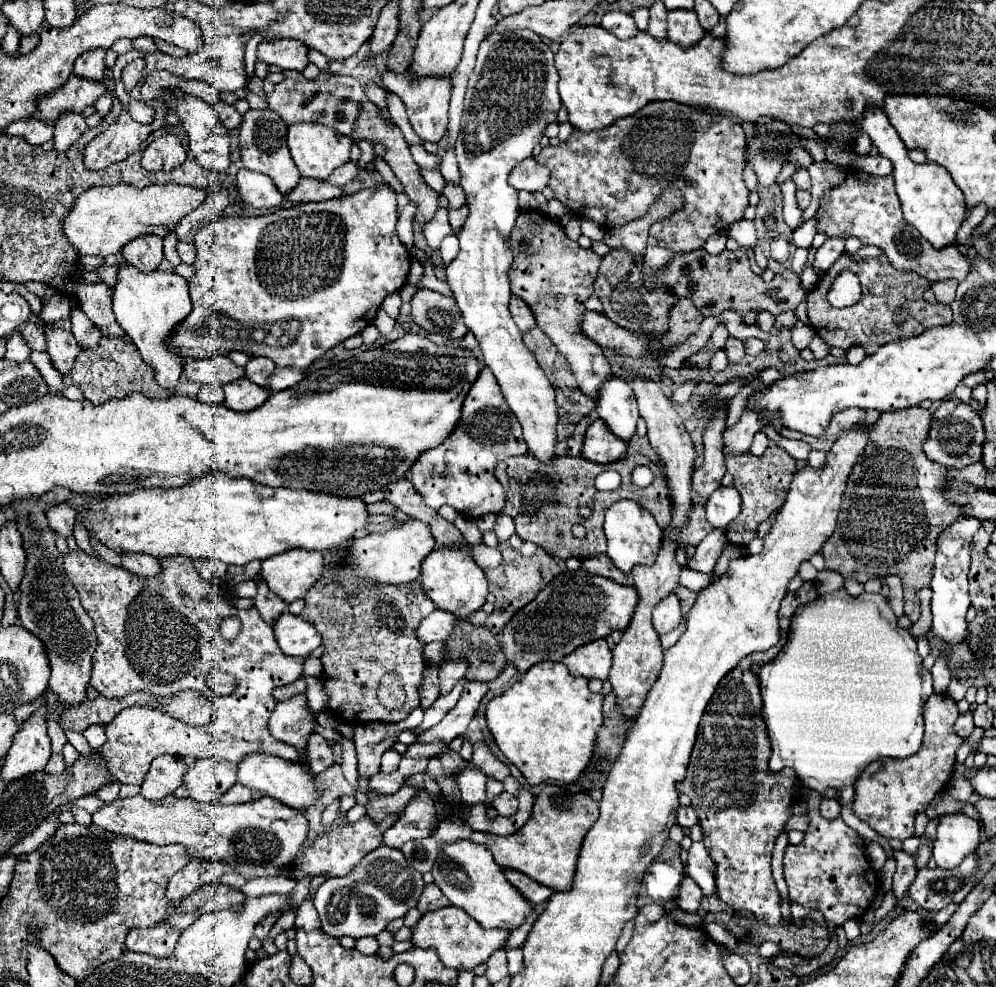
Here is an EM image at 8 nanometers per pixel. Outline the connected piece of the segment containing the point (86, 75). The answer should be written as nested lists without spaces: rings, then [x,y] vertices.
[[[92,49],[82,53],[74,63],[74,75],[90,81],[102,81],[104,79],[104,51]]]

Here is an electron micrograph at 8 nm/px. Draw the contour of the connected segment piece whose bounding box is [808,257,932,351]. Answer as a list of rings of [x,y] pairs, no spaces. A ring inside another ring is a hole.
[[[840,257],[832,269],[830,275],[822,279],[822,283],[808,293],[808,319],[812,323],[812,327],[816,329],[816,333],[830,345],[830,347],[842,347],[842,349],[850,349],[854,345],[860,347],[882,347],[886,343],[892,343],[894,339],[908,339],[908,337],[916,337],[924,333],[924,327],[916,321],[916,319],[908,319],[904,321],[904,325],[896,325],[894,323],[894,313],[906,303],[906,301],[914,301],[920,299],[924,289],[930,289],[932,283],[928,279],[922,279],[920,275],[914,273],[900,273],[896,271],[890,261],[886,257],[874,257],[868,259],[866,263],[854,263],[850,259]],[[840,271],[854,271],[860,279],[862,285],[862,295],[866,299],[866,307],[852,307],[852,309],[832,309],[830,303],[826,301],[826,293],[834,281],[834,277]]]

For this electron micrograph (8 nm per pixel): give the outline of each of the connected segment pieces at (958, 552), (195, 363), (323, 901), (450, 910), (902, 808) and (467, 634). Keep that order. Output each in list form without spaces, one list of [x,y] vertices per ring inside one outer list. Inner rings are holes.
[[[962,517],[962,519],[956,519],[938,537],[934,577],[932,577],[932,583],[930,583],[930,589],[932,589],[932,615],[934,615],[932,629],[946,643],[958,643],[967,636],[966,611],[970,607],[970,595],[968,595],[970,543],[972,543],[972,535],[978,527],[980,527],[978,519]]]
[[[226,355],[210,359],[186,359],[184,373],[194,383],[218,383],[226,385],[234,379],[244,377],[244,367],[234,365]]]
[[[382,845],[366,855],[350,875],[322,883],[316,891],[314,907],[322,921],[322,931],[332,937],[376,937],[390,921],[404,917],[412,907],[416,907],[422,889],[422,873],[414,871],[398,849]]]
[[[450,905],[450,907],[438,909],[438,911],[426,913],[420,919],[420,923],[414,927],[412,941],[414,941],[416,947],[432,947],[432,949],[436,949],[440,961],[446,967],[452,967],[452,969],[474,969],[476,965],[486,963],[488,957],[494,951],[504,949],[508,937],[510,937],[510,931],[484,929],[466,911]]]
[[[934,693],[930,695],[930,699],[926,701],[924,707],[924,743],[920,747],[920,751],[916,755],[912,755],[910,759],[878,759],[874,763],[870,763],[870,767],[866,767],[866,771],[862,771],[862,775],[856,781],[856,799],[854,799],[854,813],[866,821],[878,835],[886,837],[886,839],[908,839],[914,833],[914,819],[918,813],[926,811],[926,807],[930,805],[930,801],[936,797],[936,793],[940,793],[952,773],[954,773],[954,765],[956,765],[956,749],[962,745],[964,739],[960,739],[954,733],[954,723],[958,719],[958,709],[956,709],[956,701],[946,695],[946,693]]]
[[[466,619],[454,623],[454,631],[446,639],[446,659],[444,661],[468,661],[466,681],[492,681],[496,679],[506,657],[500,649],[496,635],[488,627],[472,625]]]

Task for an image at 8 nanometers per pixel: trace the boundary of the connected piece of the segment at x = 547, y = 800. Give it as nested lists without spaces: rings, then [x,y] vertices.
[[[546,785],[534,801],[528,823],[508,837],[488,839],[486,845],[502,869],[514,869],[552,891],[568,891],[574,879],[574,863],[586,831],[598,819],[598,803],[584,793],[568,793],[556,785]]]

